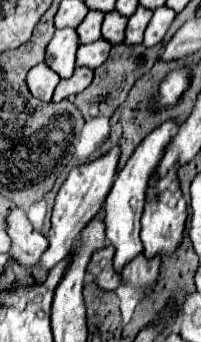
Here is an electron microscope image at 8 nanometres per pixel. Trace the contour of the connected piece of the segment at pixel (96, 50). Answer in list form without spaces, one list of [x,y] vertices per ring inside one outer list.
[[[97,40],[97,42],[87,44],[87,46],[79,46],[77,56],[75,56],[75,66],[77,68],[87,66],[87,68],[95,70],[107,60],[109,50],[111,50],[111,46],[107,46],[107,42],[103,42],[103,40]]]

